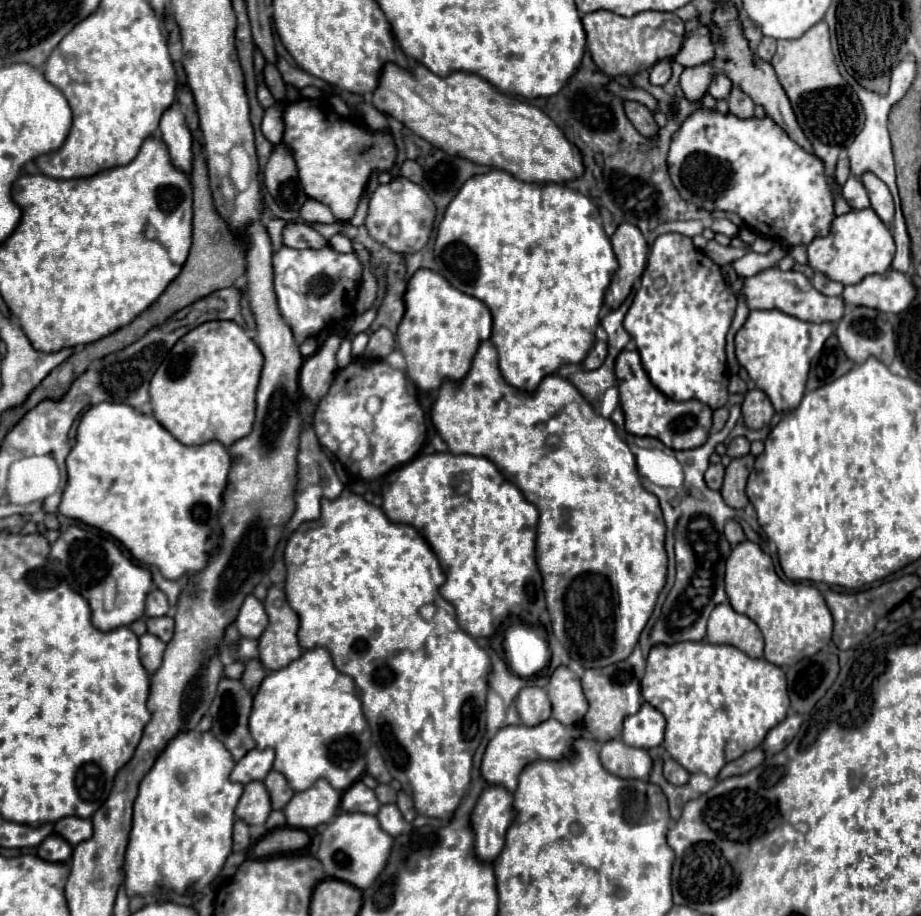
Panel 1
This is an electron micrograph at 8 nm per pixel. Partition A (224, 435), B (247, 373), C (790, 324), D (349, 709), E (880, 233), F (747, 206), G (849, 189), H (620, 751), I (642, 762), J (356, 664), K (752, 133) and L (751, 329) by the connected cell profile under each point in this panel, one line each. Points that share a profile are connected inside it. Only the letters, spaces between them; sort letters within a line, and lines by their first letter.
A B
C L
D
E
F K
G
H I
J

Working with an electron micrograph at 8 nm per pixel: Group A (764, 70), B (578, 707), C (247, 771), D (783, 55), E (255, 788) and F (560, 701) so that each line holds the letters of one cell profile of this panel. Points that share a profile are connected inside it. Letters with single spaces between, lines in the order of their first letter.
A
B F
C
D
E

